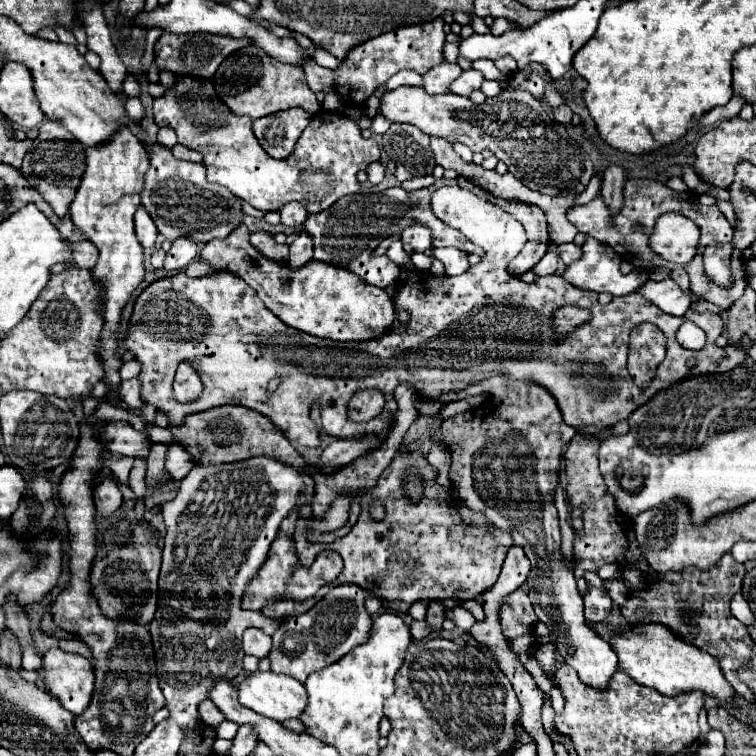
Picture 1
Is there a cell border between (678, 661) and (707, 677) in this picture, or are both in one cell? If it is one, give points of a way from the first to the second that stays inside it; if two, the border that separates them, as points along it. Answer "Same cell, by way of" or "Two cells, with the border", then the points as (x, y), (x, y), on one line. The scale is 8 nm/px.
Same cell, by way of (690, 673)

